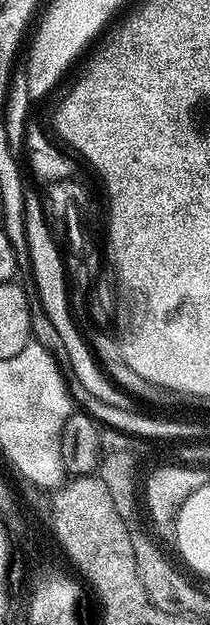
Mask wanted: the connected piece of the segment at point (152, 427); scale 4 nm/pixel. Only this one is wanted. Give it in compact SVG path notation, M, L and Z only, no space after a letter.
M20 269L18 271L16 284L28 295L32 341L46 348L52 359L58 364L59 373L63 377L67 391L70 393L70 398L81 412L93 417L99 426L107 429L116 429L136 438L141 438L143 433L194 433L194 429L190 429L190 419L169 421L166 417L149 417L146 413L137 413L133 407L112 407L112 403L104 403L104 399L96 399L96 395L92 395L92 391L87 391L84 383L80 383L76 370L72 368L72 362L68 359L68 350L65 349L63 341L60 340L60 334L56 332L56 326L53 325L52 319L48 319L48 311L44 311L44 303L40 303L38 289L30 289L30 284L33 282L34 279L28 279L28 269Z

